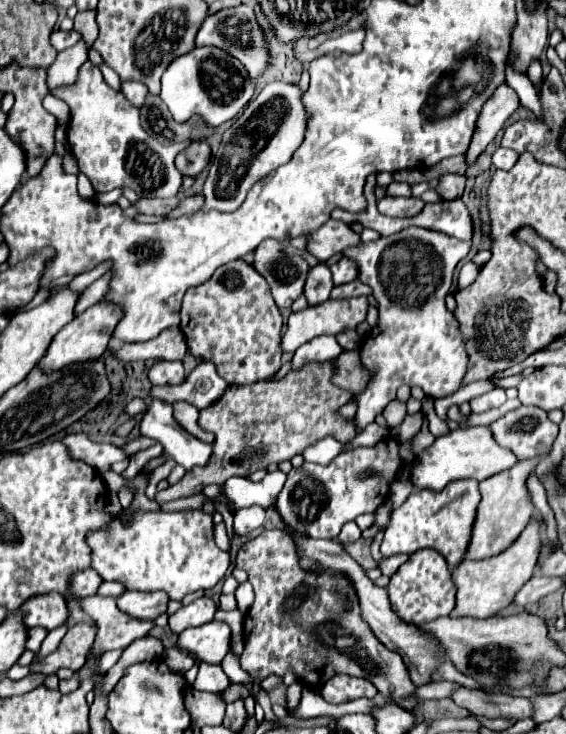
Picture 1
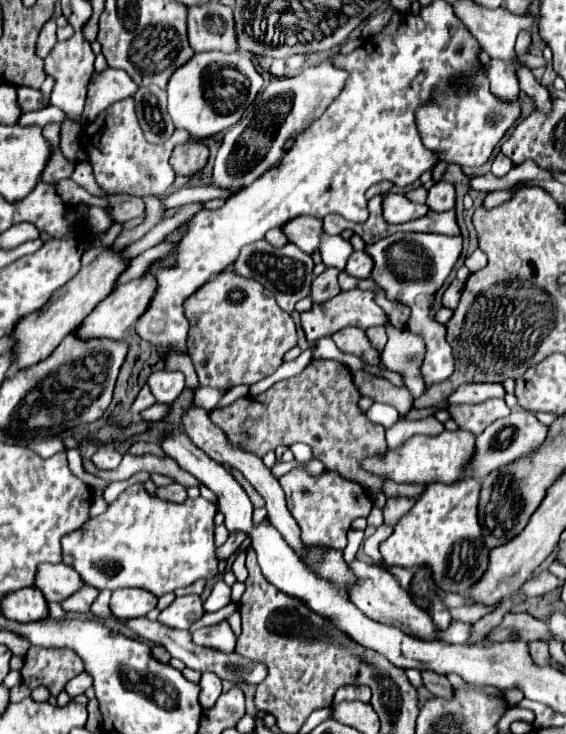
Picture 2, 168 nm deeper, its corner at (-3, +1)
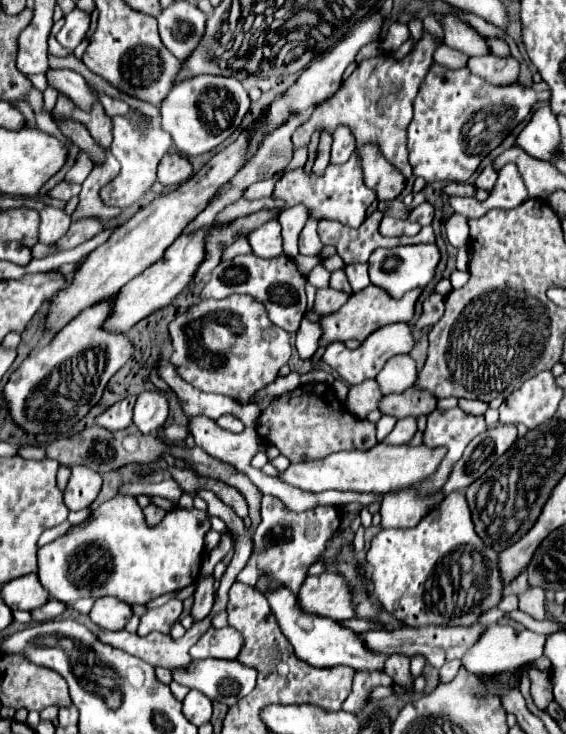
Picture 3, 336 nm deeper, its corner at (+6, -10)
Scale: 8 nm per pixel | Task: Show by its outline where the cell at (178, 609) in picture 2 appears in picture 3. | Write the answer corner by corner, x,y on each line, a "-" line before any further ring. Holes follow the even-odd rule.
169,600
165,606
161,608
153,608
153,610
147,610
147,614
141,618
141,624
139,624
139,630
137,634
139,636
145,636
149,632
165,632
169,634
171,632
171,626
175,622
179,622
179,616
183,612
183,604
181,600

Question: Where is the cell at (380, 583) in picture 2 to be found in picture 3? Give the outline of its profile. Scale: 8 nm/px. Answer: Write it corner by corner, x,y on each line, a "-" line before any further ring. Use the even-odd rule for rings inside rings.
325,572
321,576
309,576
299,592
301,608
329,616
333,620
357,618
353,608
353,588
337,572

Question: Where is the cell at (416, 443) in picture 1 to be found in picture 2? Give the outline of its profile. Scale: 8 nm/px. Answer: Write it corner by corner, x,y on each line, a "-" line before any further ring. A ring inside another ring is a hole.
468,383
468,385
460,385
450,397
450,405
454,403
480,403
480,401
486,401
486,399
502,399
506,393
504,393
504,387
500,383

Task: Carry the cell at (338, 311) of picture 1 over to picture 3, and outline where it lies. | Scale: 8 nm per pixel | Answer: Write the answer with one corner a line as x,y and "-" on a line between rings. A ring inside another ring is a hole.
369,286
361,292
351,294
349,300
337,312
321,316
319,324
323,328
323,334
319,338
319,346
327,346
333,340
345,342
351,338
363,342
371,332
375,332
381,326
397,324
397,322
409,322
413,318
413,306
415,306
415,300
419,294
421,294
421,290
413,290
413,292
405,294
401,300
393,300
387,292
381,292
381,288
377,288
377,286

